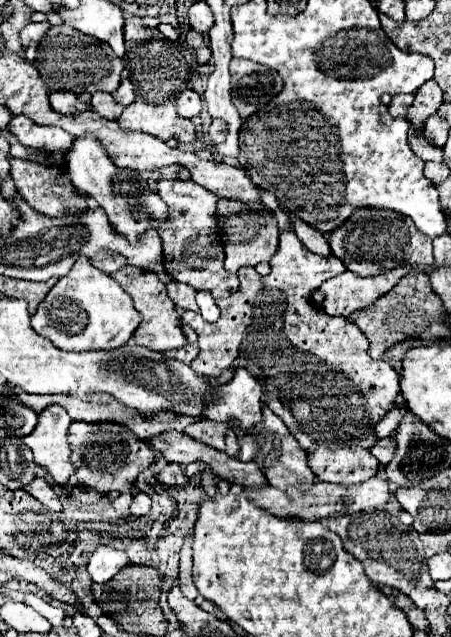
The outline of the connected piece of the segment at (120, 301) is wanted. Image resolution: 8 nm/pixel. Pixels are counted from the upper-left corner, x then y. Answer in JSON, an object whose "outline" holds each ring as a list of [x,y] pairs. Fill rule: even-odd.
{"outline":[[[87,257],[75,261],[71,271],[57,281],[31,317],[31,327],[61,351],[117,349],[129,341],[139,323],[141,313],[135,309],[131,297],[113,277],[93,267]]]}

